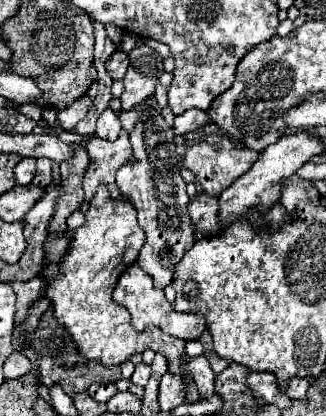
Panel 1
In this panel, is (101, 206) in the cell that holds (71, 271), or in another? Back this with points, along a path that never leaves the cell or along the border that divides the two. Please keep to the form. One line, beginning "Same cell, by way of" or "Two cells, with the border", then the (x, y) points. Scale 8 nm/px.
Same cell, by way of (91, 243)

